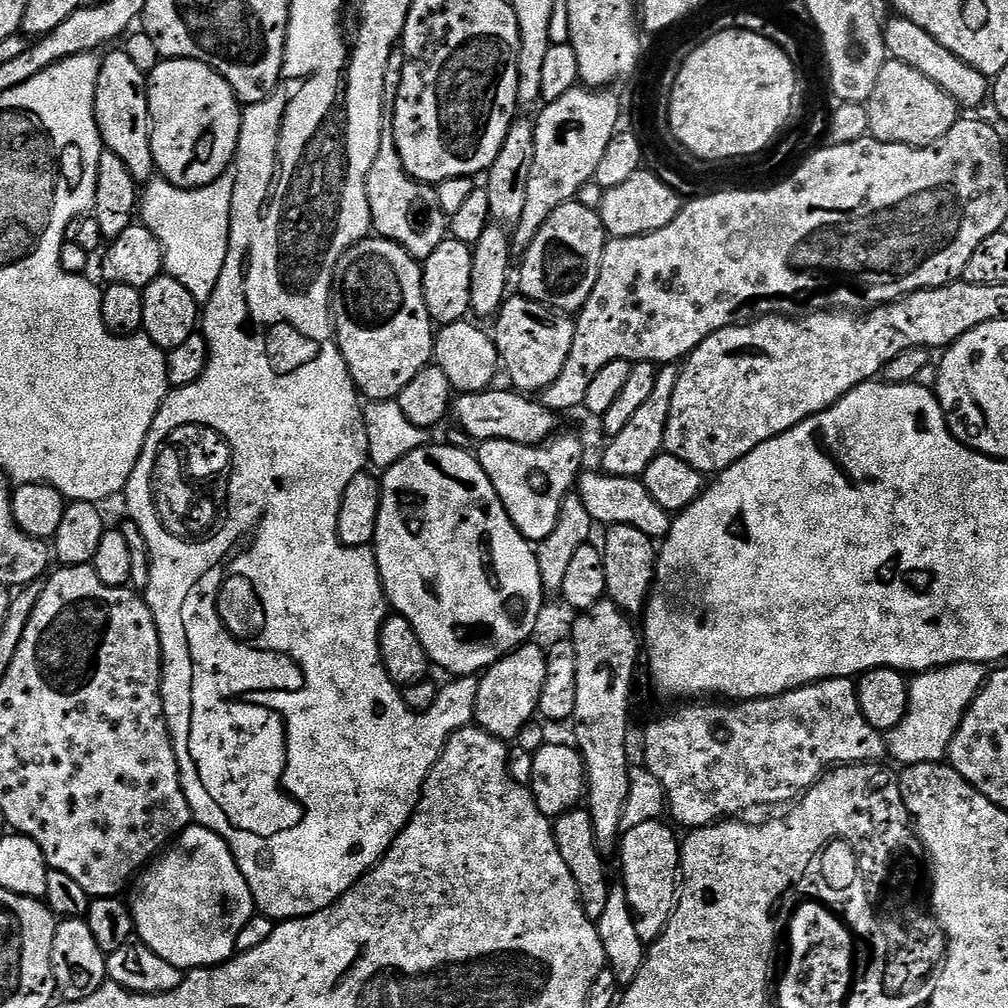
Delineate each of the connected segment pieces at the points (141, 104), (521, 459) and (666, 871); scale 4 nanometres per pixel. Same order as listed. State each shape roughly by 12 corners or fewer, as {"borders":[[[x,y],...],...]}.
{"borders":[[[125,50],[101,59],[94,110],[103,147],[137,182],[156,163],[148,76]],[[576,440],[475,449],[530,542],[558,523],[581,475]],[[663,821],[621,835],[624,900],[641,941],[664,932],[680,842]]]}

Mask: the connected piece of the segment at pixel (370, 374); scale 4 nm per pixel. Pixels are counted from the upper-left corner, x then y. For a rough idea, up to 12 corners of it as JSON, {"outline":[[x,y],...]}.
{"outline":[[375,234],[332,275],[356,390],[396,400],[433,363],[421,265]]}

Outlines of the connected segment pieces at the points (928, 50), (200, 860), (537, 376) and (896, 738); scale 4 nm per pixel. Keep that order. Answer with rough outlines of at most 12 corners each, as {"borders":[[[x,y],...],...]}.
{"borders":[[[903,18],[884,51],[914,66],[961,109],[989,99],[989,77]],[[190,826],[135,877],[139,943],[181,970],[237,955],[252,891]],[[512,294],[494,317],[499,363],[521,394],[562,374],[576,321]],[[985,665],[919,673],[886,736],[900,766],[941,763]]]}

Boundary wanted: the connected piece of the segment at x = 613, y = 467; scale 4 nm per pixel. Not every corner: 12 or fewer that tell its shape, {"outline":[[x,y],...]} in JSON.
{"outline":[[663,365],[650,399],[604,448],[609,476],[643,477],[664,446],[680,368]]}

